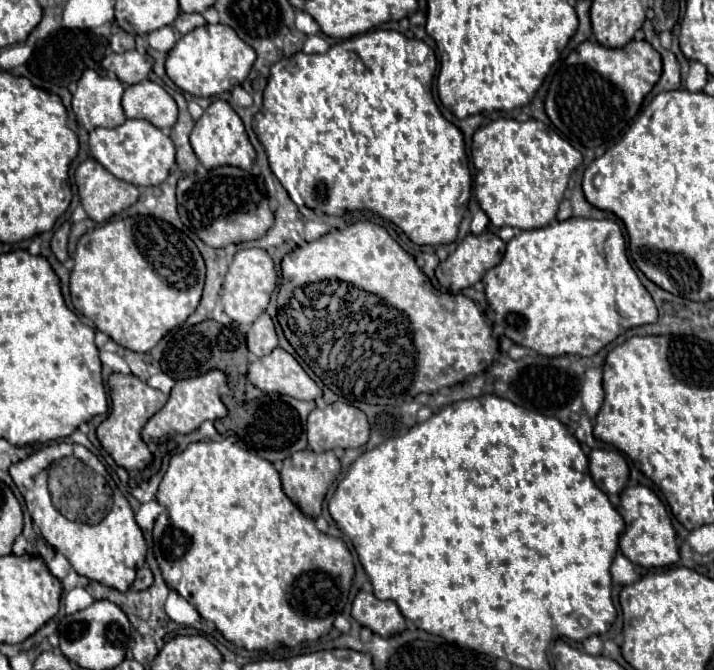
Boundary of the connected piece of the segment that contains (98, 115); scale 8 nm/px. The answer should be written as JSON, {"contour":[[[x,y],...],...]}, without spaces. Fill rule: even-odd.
{"contour":[[[86,69],[72,95],[72,111],[78,125],[92,131],[96,127],[118,127],[126,121],[120,99],[124,85],[116,77],[100,77]]]}

